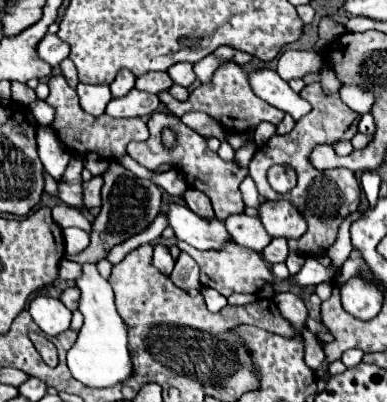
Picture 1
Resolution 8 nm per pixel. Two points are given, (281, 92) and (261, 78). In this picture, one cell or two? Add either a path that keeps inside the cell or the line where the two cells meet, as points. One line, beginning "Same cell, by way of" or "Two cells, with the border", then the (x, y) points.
Same cell, by way of (274, 81)

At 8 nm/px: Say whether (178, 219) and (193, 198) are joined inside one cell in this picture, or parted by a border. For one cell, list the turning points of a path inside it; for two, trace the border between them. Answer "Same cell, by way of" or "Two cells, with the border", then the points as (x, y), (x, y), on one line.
Two cells, with the border (183, 204), (186, 205), (187, 208), (193, 210), (193, 212), (195, 212), (195, 214), (198, 214), (199, 216), (208, 219), (215, 217)

